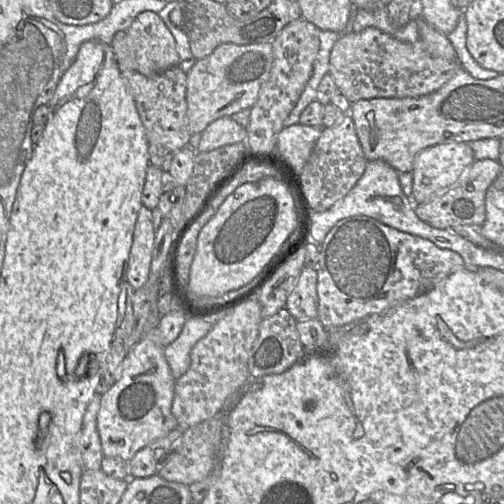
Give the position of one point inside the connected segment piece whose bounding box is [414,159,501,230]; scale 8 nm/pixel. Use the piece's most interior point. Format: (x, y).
(463, 202)

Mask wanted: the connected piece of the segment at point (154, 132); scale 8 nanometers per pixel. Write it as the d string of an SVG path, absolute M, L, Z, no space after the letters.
M173 66L155 76L145 76L135 70L120 71L128 84L135 105L146 129L148 143L158 143L169 152L178 152L189 145L186 75L179 66Z

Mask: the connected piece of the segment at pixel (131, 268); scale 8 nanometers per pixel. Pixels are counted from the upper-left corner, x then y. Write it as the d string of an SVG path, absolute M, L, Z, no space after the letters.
M142 205L133 233L126 281L134 288L143 287L149 277L155 240L152 211Z

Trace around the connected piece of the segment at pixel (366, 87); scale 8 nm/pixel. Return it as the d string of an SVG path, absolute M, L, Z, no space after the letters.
M373 27L360 32L343 32L334 43L329 57L329 71L337 89L355 103L373 98L417 98L435 92L451 80L463 68L458 62L434 56L423 46L421 40L414 43L397 40L391 35Z

